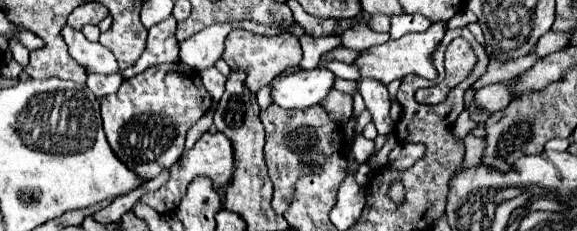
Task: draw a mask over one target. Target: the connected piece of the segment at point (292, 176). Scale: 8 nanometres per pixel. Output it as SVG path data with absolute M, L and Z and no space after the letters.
M270 105L268 111L260 113L260 119L266 129L264 157L270 181L274 183L272 209L282 215L292 201L296 179L308 173L312 165L324 161L330 153L342 151L344 141L340 139L340 127L326 115L326 111L320 105L306 109L282 109L278 105Z

